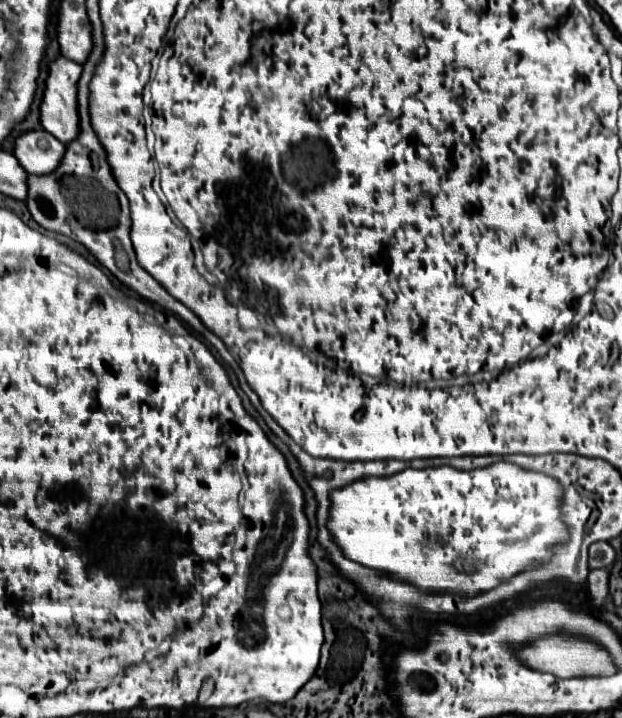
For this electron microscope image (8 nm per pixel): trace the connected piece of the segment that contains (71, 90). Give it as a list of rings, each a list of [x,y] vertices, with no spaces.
[[[60,56],[56,62],[50,64],[50,76],[46,80],[44,100],[40,104],[42,128],[64,144],[70,144],[80,134],[80,118],[78,118],[78,80],[80,76],[82,76],[82,66]]]

